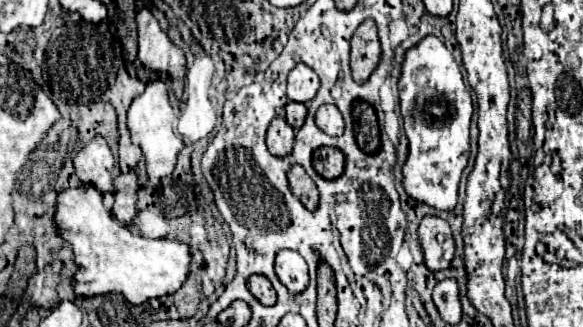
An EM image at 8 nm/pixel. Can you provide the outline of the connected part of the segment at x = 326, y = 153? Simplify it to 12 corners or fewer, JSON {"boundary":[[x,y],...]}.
{"boundary":[[318,148],[314,170],[322,178],[344,172],[344,154],[338,148]]}

